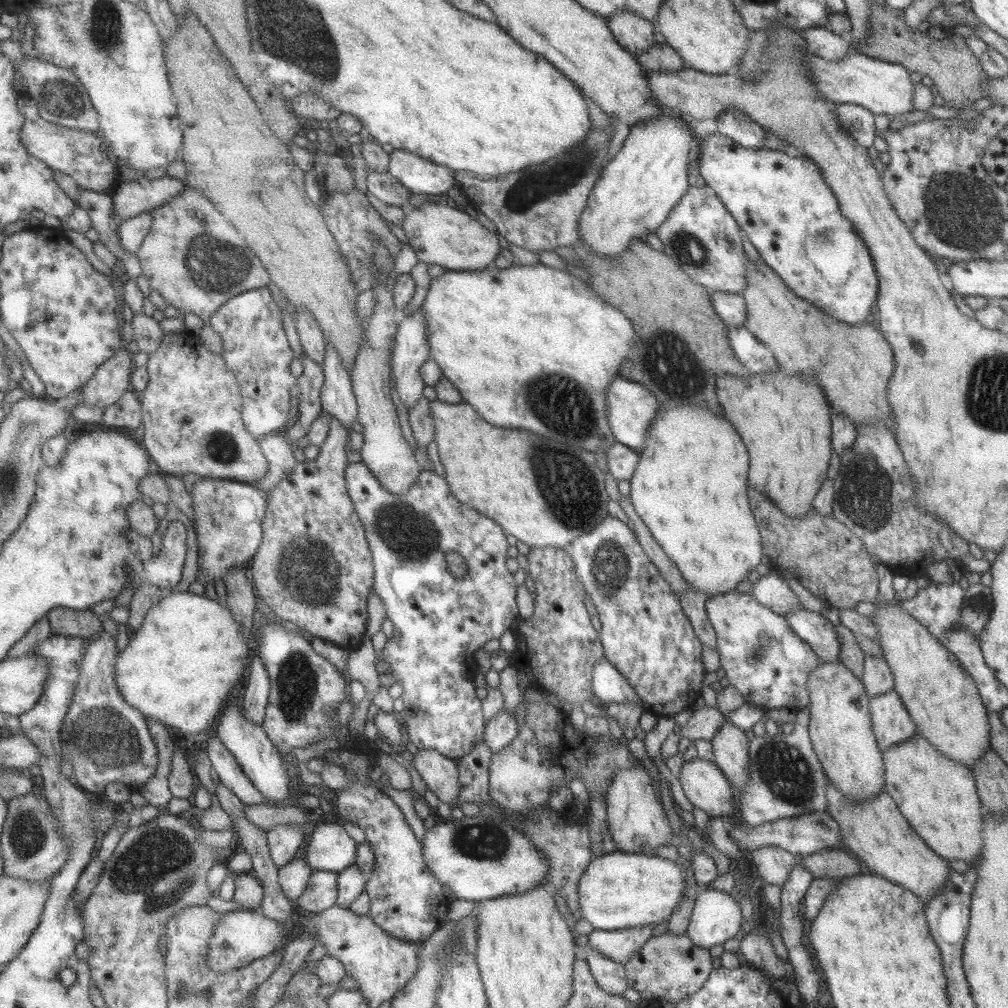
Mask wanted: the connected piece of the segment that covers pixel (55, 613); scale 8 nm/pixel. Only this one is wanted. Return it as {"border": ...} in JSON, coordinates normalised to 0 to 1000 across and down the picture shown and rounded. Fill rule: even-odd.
{"border":[[[57,602],[48,607],[55,631],[80,632],[88,635],[93,629],[103,629],[102,617],[90,604],[78,606]]]}

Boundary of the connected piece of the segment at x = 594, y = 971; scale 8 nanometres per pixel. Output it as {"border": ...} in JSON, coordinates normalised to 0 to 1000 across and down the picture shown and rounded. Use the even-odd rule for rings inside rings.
{"border":[[[581,940],[578,946],[584,965],[594,981],[602,986],[617,987],[618,982],[623,979],[619,958],[596,948],[587,940]]]}

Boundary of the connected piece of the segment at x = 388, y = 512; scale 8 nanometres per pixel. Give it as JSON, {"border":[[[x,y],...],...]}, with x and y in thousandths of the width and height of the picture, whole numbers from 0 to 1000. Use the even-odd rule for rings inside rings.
{"border":[[[358,457],[350,460],[345,460],[341,466],[341,477],[344,491],[350,501],[351,507],[354,509],[356,516],[361,524],[362,534],[365,538],[365,543],[368,549],[370,561],[370,577],[369,583],[372,589],[376,591],[378,597],[381,599],[383,605],[383,613],[389,617],[392,625],[392,631],[382,636],[381,642],[374,646],[374,656],[380,655],[387,661],[387,668],[390,670],[394,679],[399,683],[399,696],[402,702],[398,705],[398,710],[402,717],[402,724],[404,725],[404,734],[415,744],[431,744],[443,752],[457,751],[463,748],[469,738],[478,736],[478,724],[480,721],[480,714],[478,709],[477,693],[471,689],[471,680],[469,679],[469,672],[475,667],[473,658],[470,654],[471,646],[479,641],[481,637],[495,634],[503,624],[507,624],[509,615],[514,611],[514,603],[512,600],[511,590],[513,579],[511,579],[510,571],[503,563],[501,563],[501,554],[503,550],[502,531],[498,524],[486,514],[475,510],[475,507],[454,498],[445,488],[443,477],[437,471],[435,472],[430,466],[418,466],[414,476],[404,485],[404,489],[400,491],[388,491],[384,486],[376,481],[376,477],[366,468],[364,462]],[[453,548],[458,552],[463,560],[463,565],[458,574],[450,574],[441,563],[441,557],[439,556],[439,549]]]}

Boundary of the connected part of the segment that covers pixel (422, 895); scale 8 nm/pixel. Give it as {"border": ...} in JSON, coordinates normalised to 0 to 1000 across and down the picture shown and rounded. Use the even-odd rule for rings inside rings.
{"border":[[[370,746],[361,750],[358,753],[348,752],[343,763],[349,768],[349,778],[332,785],[327,795],[343,815],[360,823],[370,845],[370,864],[363,869],[361,880],[367,892],[365,908],[368,913],[392,931],[419,934],[443,913],[446,896],[432,869],[422,861],[418,838],[402,815],[404,808],[366,773],[364,765],[372,759]]]}

